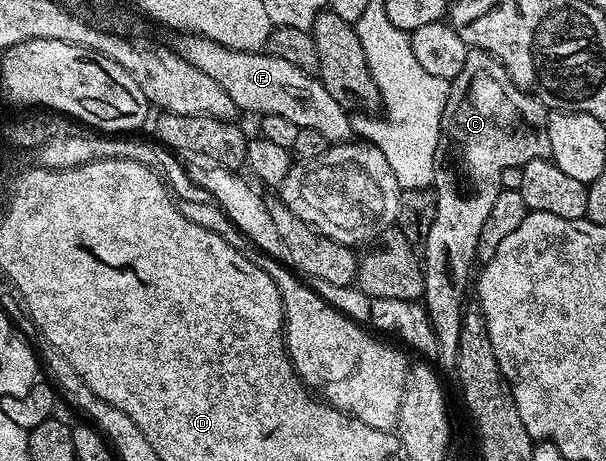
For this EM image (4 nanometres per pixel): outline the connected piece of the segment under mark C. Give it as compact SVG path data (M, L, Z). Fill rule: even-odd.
M475 48L469 49L466 56L466 64L462 64L462 70L458 72L458 76L449 85L448 95L446 96L446 104L442 112L442 124L440 125L440 143L436 149L436 159L434 160L434 168L432 169L432 185L431 189L436 195L436 211L434 212L434 224L430 224L430 236L426 236L422 247L422 305L424 311L428 314L428 320L432 325L434 336L438 342L440 353L438 362L448 369L448 372L455 371L456 357L458 356L458 340L460 339L460 319L462 317L462 305L464 300L464 285L468 282L468 269L471 268L472 262L477 261L476 245L478 244L478 236L482 232L482 224L486 224L486 216L488 209L494 204L498 193L498 183L500 174L506 168L511 166L522 167L530 160L535 158L548 158L548 116L549 111L545 110L539 102L530 94L519 90L504 71L504 67L496 61L495 58L485 54L484 51Z

